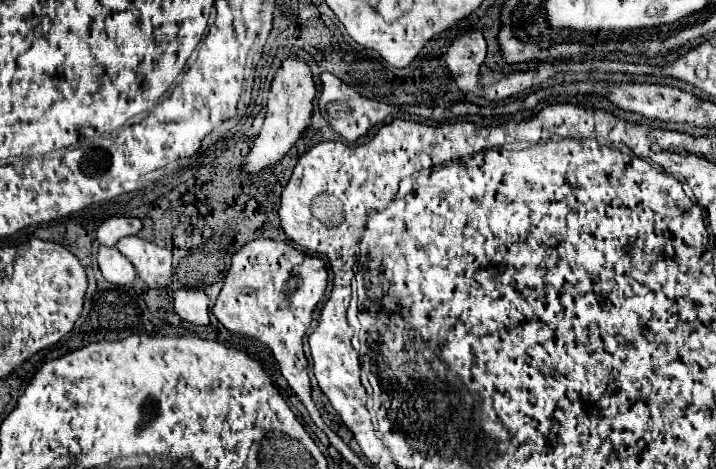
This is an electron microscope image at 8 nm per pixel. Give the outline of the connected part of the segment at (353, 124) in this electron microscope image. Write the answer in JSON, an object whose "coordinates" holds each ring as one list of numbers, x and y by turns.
{"coordinates":[[322,72,320,80,322,80,322,94,320,94,320,102,318,102,320,104,320,112,328,120,328,124,338,134,342,134,348,142,356,142,370,128,382,124,390,116,392,106,388,106,384,102,376,102,376,100,368,100,368,98,360,96,346,82,342,82,338,76,334,76,330,72]]}

